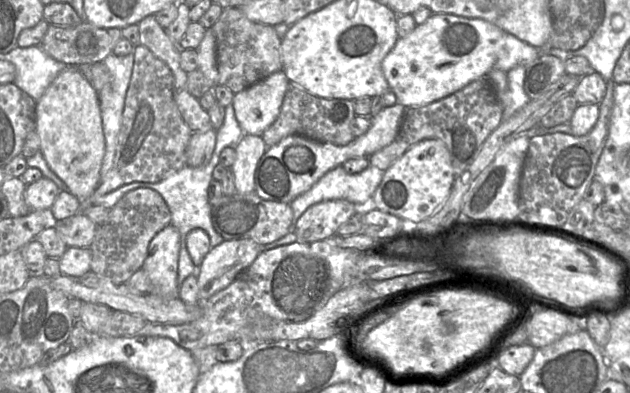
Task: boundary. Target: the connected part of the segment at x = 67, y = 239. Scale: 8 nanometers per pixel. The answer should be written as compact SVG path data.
M76 213L69 218L54 222L49 228L55 228L68 248L89 248L95 235L96 224L85 214Z

